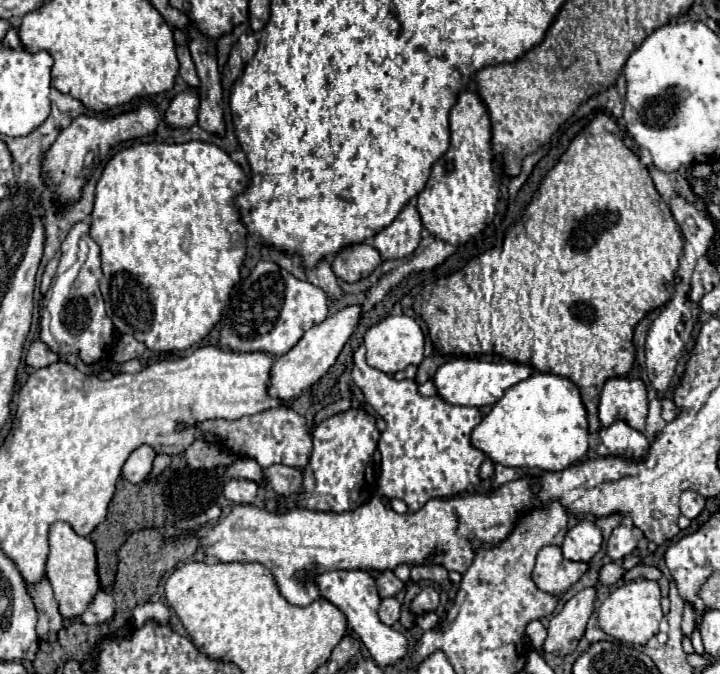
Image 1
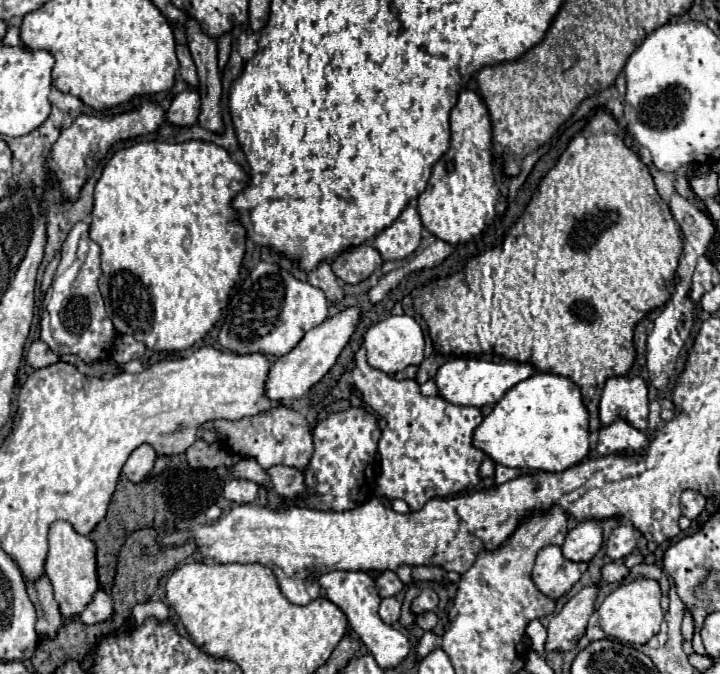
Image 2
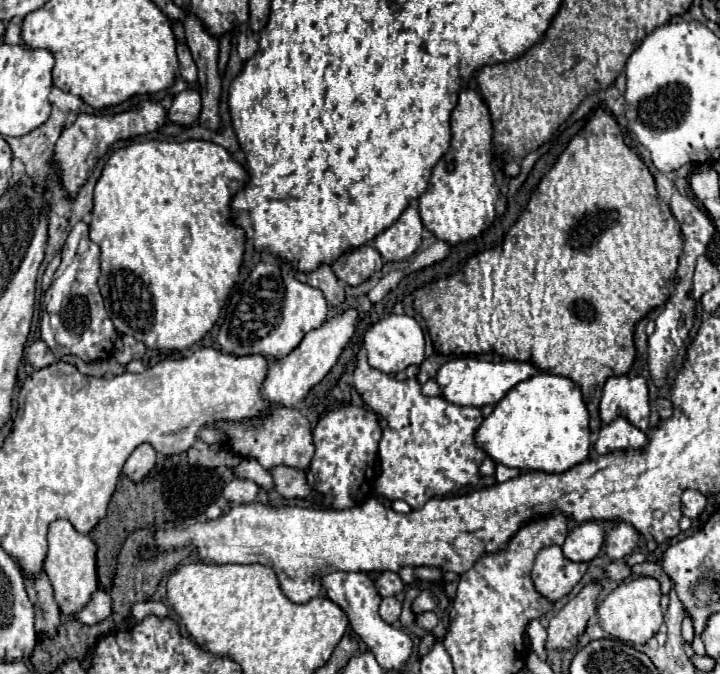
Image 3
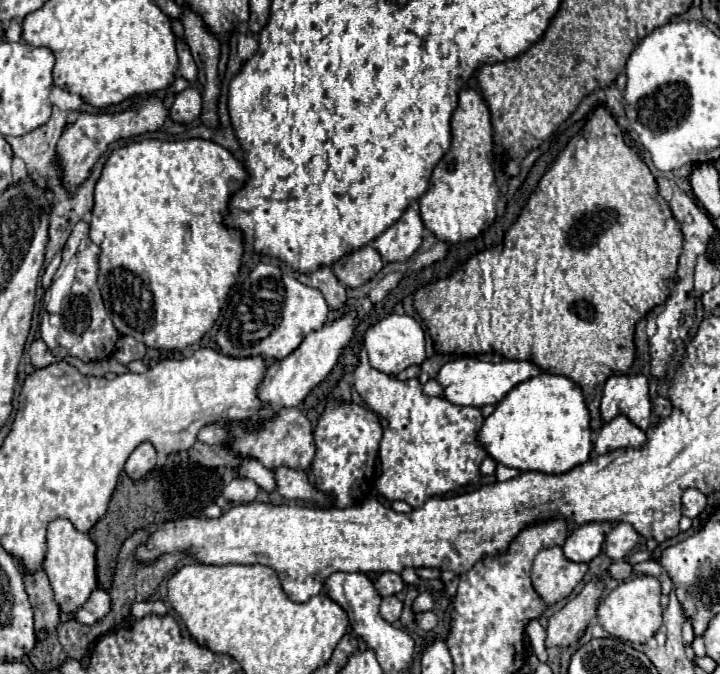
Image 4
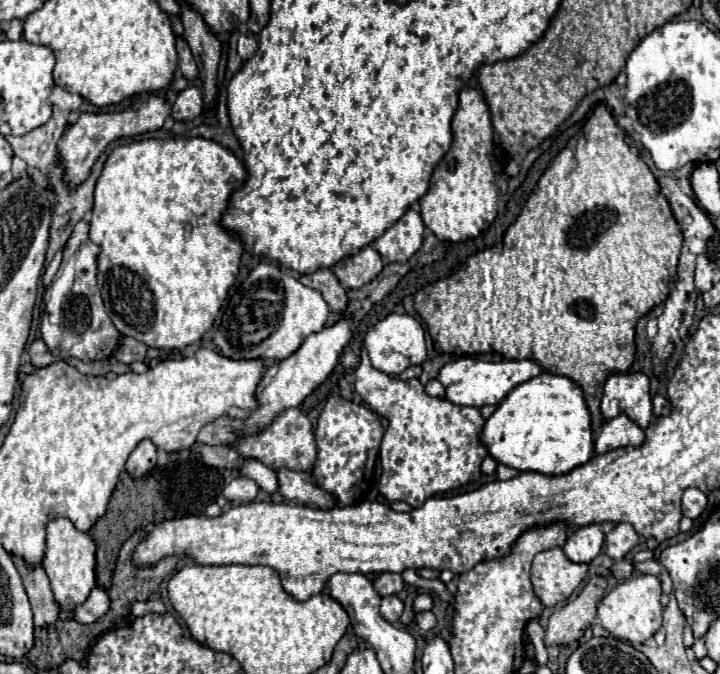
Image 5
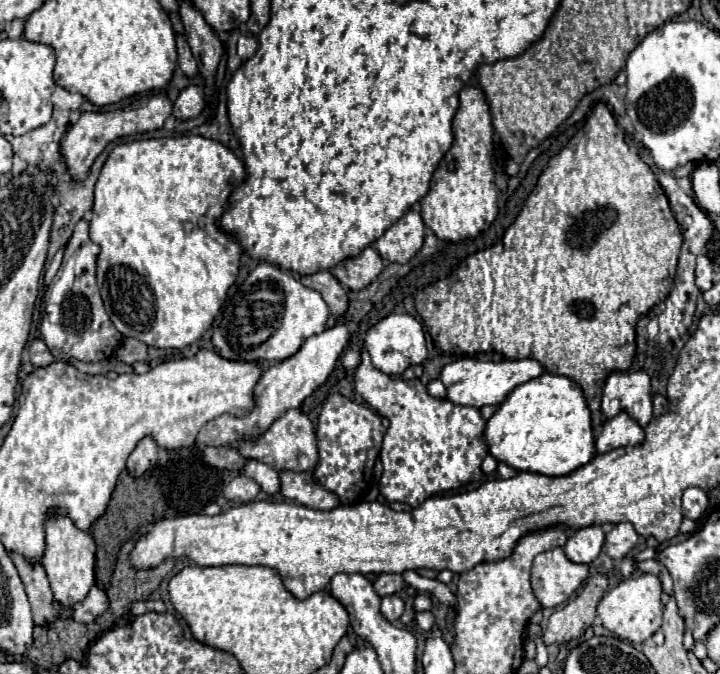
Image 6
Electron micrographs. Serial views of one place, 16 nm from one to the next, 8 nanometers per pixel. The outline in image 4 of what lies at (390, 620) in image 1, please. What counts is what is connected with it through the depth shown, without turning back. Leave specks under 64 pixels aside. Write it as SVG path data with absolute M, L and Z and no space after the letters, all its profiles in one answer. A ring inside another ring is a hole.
M388 596L388 598L382 598L382 604L380 604L380 616L394 624L398 618L400 618L400 612L402 612L402 602L396 598L396 596Z

